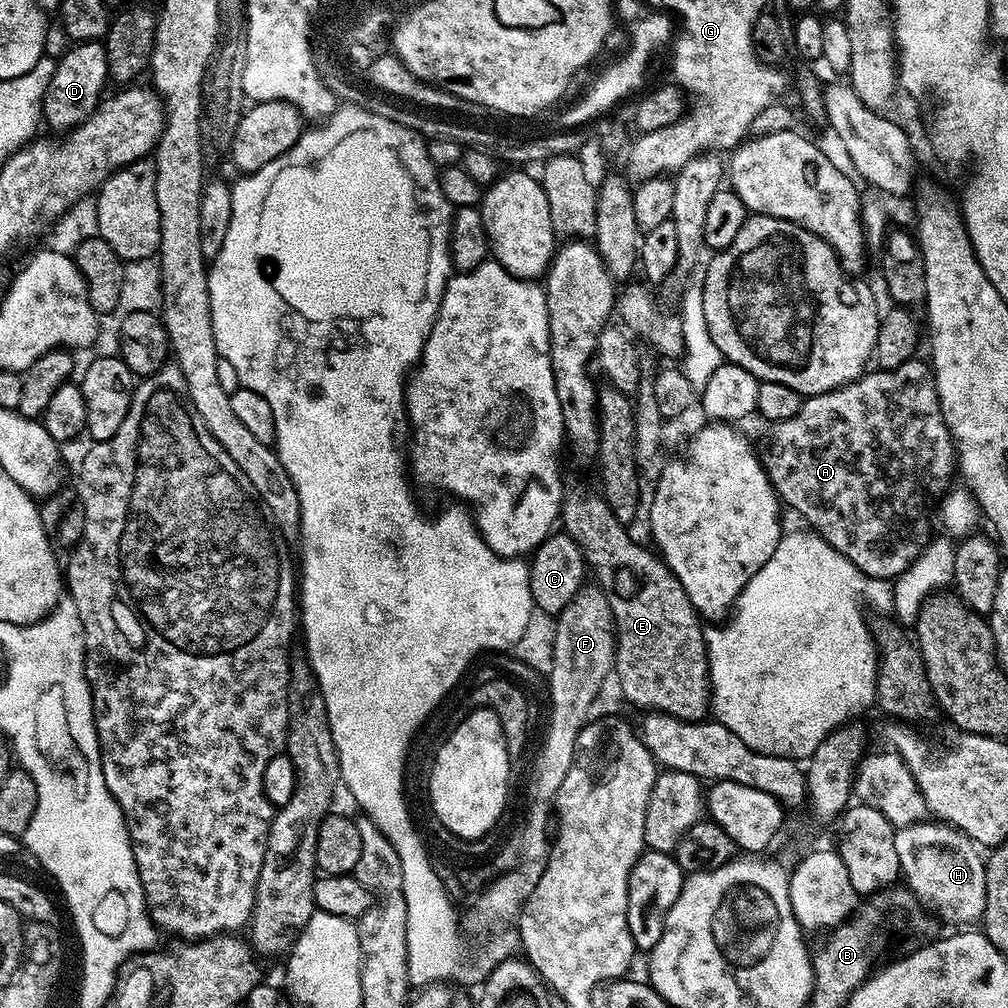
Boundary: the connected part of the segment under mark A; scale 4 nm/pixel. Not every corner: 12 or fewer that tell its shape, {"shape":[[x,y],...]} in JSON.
{"shape":[[911,358],[771,425],[768,481],[892,582],[956,446]]}

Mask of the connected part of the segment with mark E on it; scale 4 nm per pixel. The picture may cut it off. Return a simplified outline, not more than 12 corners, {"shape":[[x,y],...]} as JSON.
{"shape":[[568,480],[559,523],[615,620],[632,704],[710,712],[705,629],[682,582]]}

